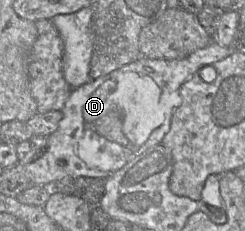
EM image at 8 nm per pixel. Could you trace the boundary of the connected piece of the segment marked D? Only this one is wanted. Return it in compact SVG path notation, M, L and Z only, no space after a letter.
M211 41L206 47L197 49L181 59L140 57L118 70L72 89L61 110L63 117L58 128L47 137L46 152L35 161L24 164L32 186L52 186L55 181L68 176L107 178L131 161L129 155L137 148L139 148L139 154L142 154L148 148L161 144L170 129L174 111L182 103L181 85L202 67L220 61L229 55L229 48Z

